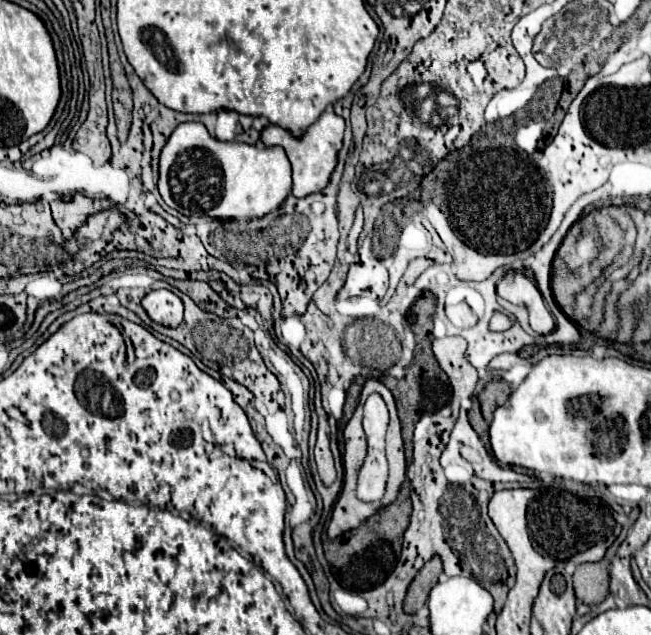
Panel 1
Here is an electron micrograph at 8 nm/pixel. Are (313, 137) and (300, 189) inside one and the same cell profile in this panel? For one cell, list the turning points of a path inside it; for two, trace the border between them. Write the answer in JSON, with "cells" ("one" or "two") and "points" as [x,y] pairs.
{"cells":"one","points":[[309,163]]}

